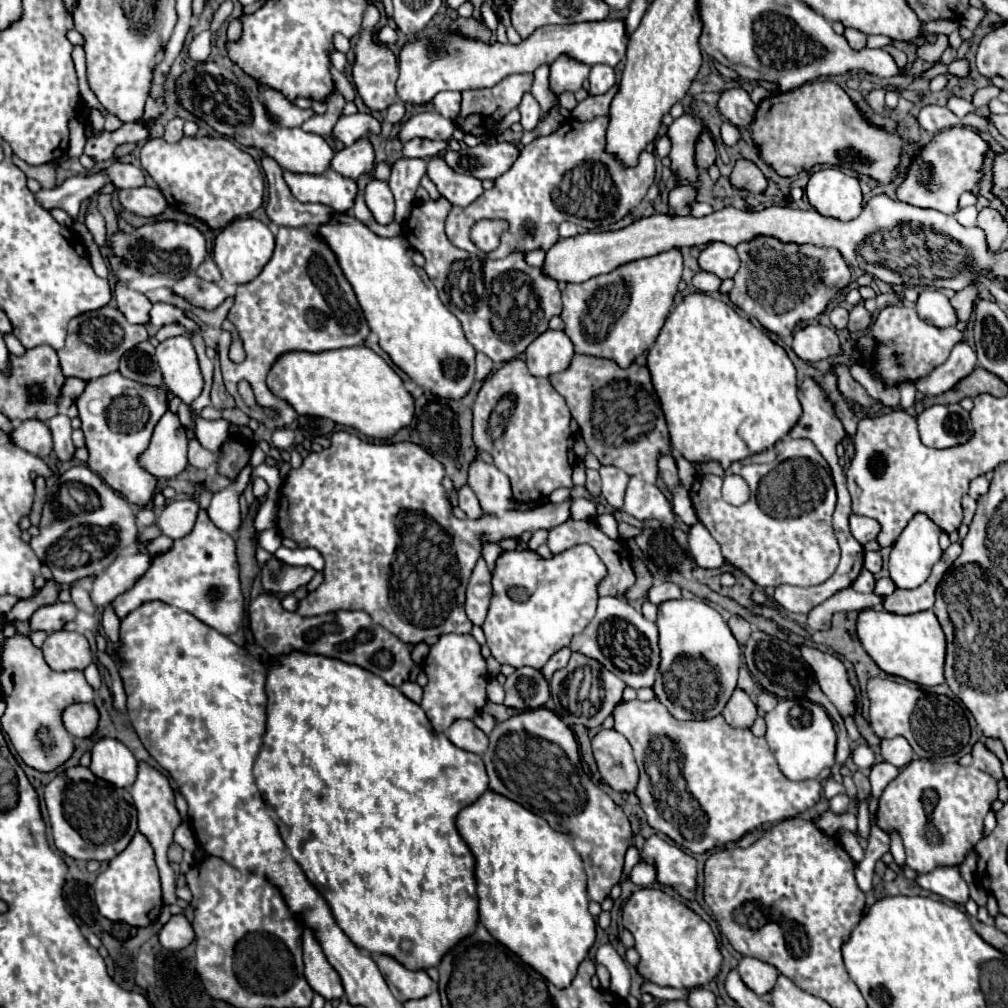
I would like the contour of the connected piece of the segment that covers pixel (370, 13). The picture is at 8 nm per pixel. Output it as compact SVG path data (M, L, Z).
M367 5L359 31L359 41L355 43L355 63L351 67L351 81L355 85L357 95L371 111L385 111L391 103L397 101L395 81L399 75L399 65L395 53L387 45L377 43L377 23L379 23L379 9L375 5Z

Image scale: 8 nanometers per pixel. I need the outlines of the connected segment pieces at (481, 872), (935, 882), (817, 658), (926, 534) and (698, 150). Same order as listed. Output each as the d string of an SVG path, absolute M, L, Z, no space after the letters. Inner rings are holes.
M491 789L459 811L457 831L475 855L479 923L555 987L567 987L595 943L595 919L587 911L589 899L585 899L585 871L569 835L553 831L545 819Z
M937 867L929 873L917 875L915 881L919 887L959 905L963 905L969 899L969 887L961 879L957 867Z
M801 645L801 653L803 653L803 659L815 671L815 677L821 689L825 691L829 701L837 707L837 711L843 717L853 717L857 711L857 695L853 685L849 683L845 665L837 657L823 653L815 647Z
M917 513L909 525L903 529L903 533L897 537L893 549L891 549L891 557L889 557L889 571L891 571L891 579L895 581L897 587L901 589L915 589L921 583L925 583L925 579L929 577L931 567L941 559L941 547L939 547L939 535L941 535L941 527L935 525L925 513Z
M703 127L703 131L697 135L697 141L695 141L695 165L697 165L697 169L707 171L711 165L715 165L715 157L717 157L715 145L711 141L709 131Z

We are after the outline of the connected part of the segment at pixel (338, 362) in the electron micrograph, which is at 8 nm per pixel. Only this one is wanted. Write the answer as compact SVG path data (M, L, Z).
M347 347L323 353L291 351L281 355L267 375L269 389L281 399L289 401L299 415L325 417L343 427L353 427L371 439L389 439L397 431L411 425L415 417L415 399L405 389L401 377L369 347Z

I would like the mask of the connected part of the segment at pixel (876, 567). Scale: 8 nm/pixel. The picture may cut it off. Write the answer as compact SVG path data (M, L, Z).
M867 551L867 553L865 553L865 565L863 565L863 567L869 569L873 575L879 573L881 567L883 567L883 559L881 559L881 555L879 555L879 553L873 553L873 551Z

